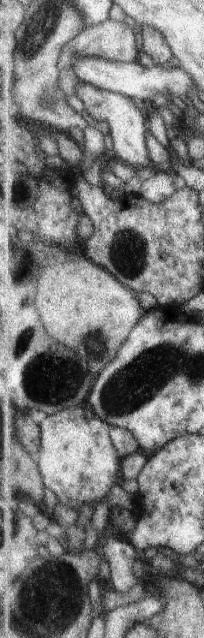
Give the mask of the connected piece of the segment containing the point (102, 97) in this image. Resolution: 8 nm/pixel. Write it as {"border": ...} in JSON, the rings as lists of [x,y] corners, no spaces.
{"border":[[[92,83],[79,85],[77,94],[85,103],[87,114],[93,121],[102,122],[102,124],[107,125],[109,134],[113,136],[113,148],[120,158],[120,161],[133,165],[134,167],[145,167],[145,175],[155,173],[150,168],[154,164],[152,154],[150,154],[150,146],[148,146],[148,136],[151,133],[150,118],[138,108],[136,100],[126,94],[112,92]]]}

